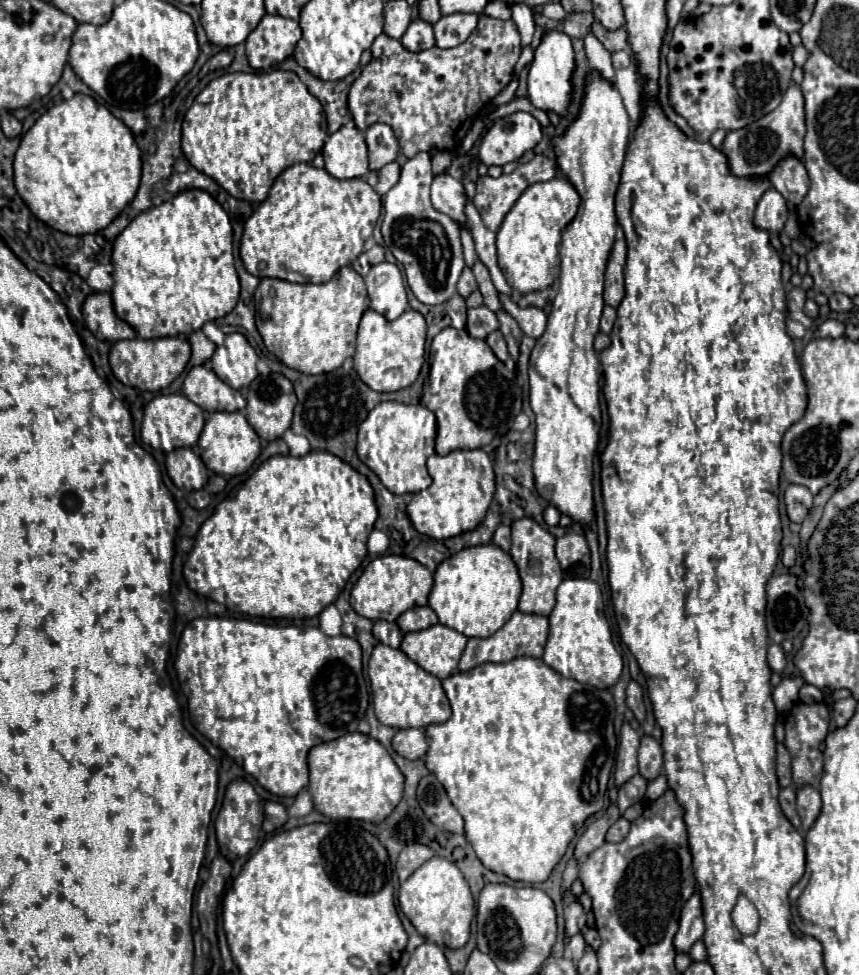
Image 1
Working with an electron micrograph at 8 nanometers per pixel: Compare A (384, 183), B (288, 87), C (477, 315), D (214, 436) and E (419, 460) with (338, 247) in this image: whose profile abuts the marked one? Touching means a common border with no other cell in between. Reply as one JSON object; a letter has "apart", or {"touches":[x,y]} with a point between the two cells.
{"A":{"touches":[376,192]},"B":{"touches":[278,176]},"C":"apart","D":"apart","E":"apart"}

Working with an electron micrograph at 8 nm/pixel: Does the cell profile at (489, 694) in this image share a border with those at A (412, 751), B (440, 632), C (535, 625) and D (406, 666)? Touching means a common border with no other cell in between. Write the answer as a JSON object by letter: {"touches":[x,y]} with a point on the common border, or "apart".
{"A":{"touches":[427,743]},"B":{"touches":[450,675]},"C":{"touches":[500,663]},"D":{"touches":[450,708]}}

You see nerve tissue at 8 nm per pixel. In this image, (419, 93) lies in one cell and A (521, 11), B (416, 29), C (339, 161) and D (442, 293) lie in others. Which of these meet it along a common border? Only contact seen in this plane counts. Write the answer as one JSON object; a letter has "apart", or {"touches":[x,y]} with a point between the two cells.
{"A":{"touches":[518,31]},"B":{"touches":[414,51]},"C":{"touches":[357,127]},"D":{"touches":[420,152]}}

